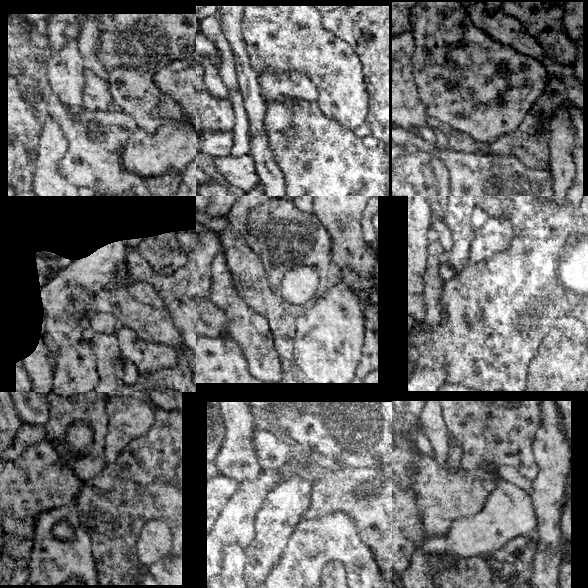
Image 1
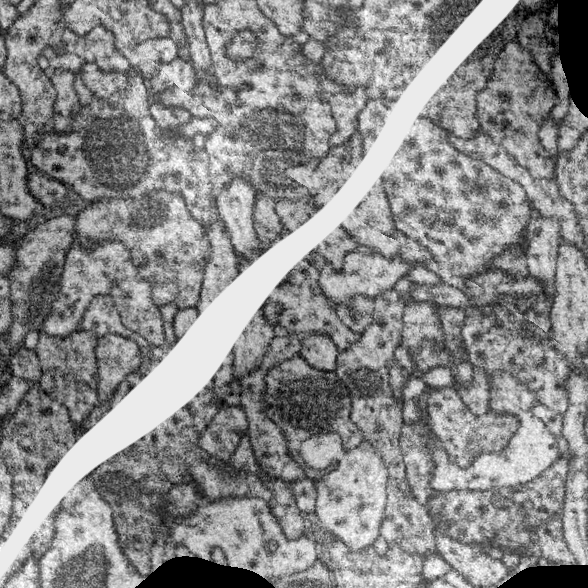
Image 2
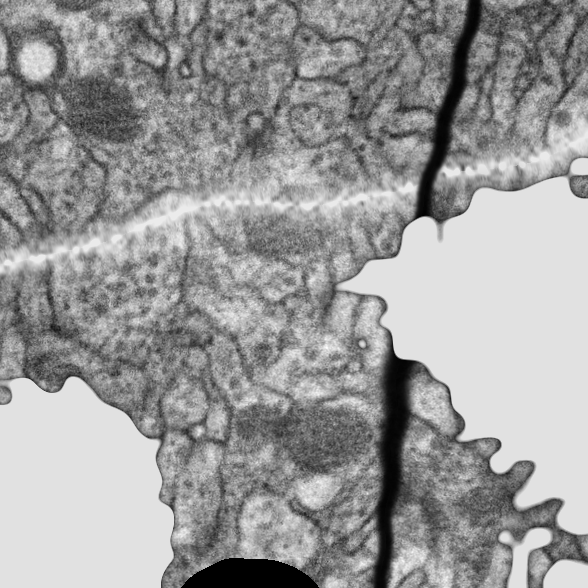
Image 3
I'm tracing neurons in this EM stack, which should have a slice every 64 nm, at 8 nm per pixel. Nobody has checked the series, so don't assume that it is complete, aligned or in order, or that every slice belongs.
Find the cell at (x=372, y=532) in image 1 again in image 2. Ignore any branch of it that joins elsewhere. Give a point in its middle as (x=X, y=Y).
(x=169, y=247)

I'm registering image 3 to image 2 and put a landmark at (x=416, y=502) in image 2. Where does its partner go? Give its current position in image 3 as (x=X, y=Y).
(x=208, y=551)

